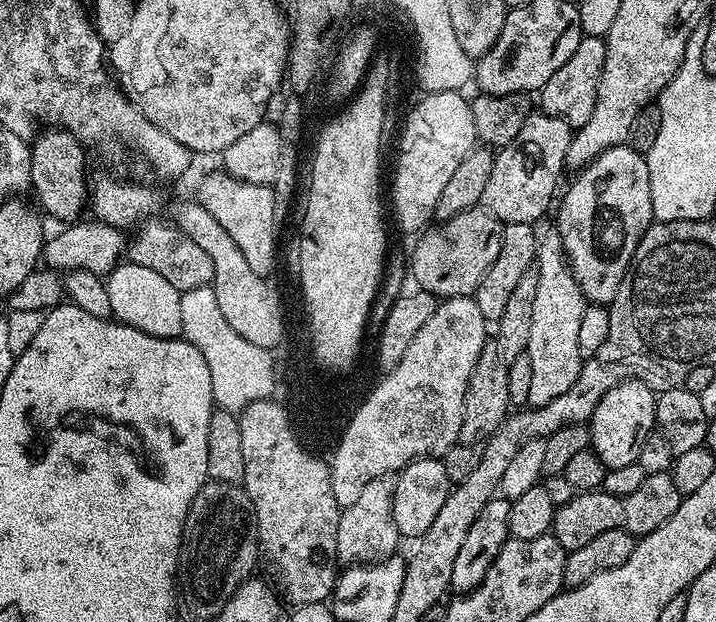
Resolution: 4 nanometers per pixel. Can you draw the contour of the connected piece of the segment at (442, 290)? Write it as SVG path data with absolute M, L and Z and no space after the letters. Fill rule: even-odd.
M483 206L462 210L437 225L437 228L429 227L412 248L410 276L416 279L415 287L437 298L475 297L478 282L486 278L486 270L494 266L494 258L498 258L498 250L502 250L505 225Z

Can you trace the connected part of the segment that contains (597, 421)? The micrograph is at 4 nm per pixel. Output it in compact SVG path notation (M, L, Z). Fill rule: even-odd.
M624 380L614 390L602 394L602 402L594 406L590 421L590 448L607 469L618 466L630 466L640 459L642 442L657 427L657 393L641 380Z

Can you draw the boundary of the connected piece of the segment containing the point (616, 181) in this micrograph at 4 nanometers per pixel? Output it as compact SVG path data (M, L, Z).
M622 143L617 148L606 150L601 156L591 160L584 168L579 169L577 176L580 177L565 192L563 189L559 197L558 207L555 209L557 212L554 228L562 238L568 266L582 290L585 301L588 304L607 306L618 294L618 286L622 286L622 278L632 264L632 255L640 245L640 239L654 223L650 202L650 170L645 153L636 151L627 143Z

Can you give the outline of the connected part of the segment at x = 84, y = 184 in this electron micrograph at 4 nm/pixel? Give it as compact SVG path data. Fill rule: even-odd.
M48 126L43 129L31 141L30 147L32 149L32 161L30 162L30 178L32 179L30 188L36 196L40 199L39 207L45 213L49 212L56 220L64 220L60 222L76 222L81 219L80 211L85 211L86 205L90 200L90 180L84 177L84 152L86 152L85 145L77 140L73 132L59 126Z

